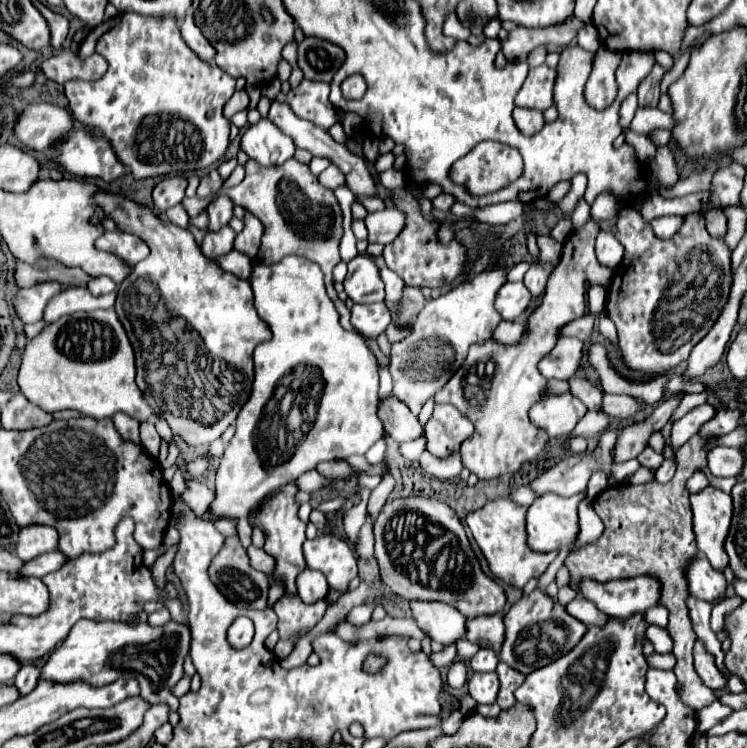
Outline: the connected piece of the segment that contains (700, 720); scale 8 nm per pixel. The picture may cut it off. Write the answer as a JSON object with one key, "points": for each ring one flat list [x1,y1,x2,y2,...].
{"points":[[713,702,711,706,705,706,703,710,697,712,697,730,707,732,713,724,717,724,719,720,723,720,729,714,731,714,731,708,723,706,721,702]]}

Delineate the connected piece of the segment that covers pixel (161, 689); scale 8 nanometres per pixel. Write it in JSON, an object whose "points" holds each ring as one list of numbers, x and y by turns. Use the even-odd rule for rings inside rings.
{"points":[[79,620,69,636,57,646,47,662,41,666,41,678,49,682,87,682,91,686,105,686,119,678,135,678,141,684,141,696,151,704,165,702,171,710,179,708,179,700,169,688,183,678,183,660,189,652,189,626,169,622,165,628,153,628,145,622,127,626,125,622,95,622]]}

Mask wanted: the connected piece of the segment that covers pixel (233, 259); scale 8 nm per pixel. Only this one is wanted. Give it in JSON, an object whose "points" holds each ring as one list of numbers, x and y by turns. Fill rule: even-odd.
{"points":[[231,250,231,252,223,254,223,256,219,256,217,264,225,272,231,272,231,274,235,274,239,278,245,278,245,280,251,276,251,268,253,268,253,260,247,258,245,254,239,254,237,250]]}

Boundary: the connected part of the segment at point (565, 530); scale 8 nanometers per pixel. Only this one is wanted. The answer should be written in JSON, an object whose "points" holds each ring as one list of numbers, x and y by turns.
{"points":[[547,494,543,498,535,498,533,504,527,510,527,546,533,552,546,553,558,551,571,543,571,540,579,532,579,520,577,520,577,506,585,498,585,494,577,494,571,498,563,498,557,494]]}

